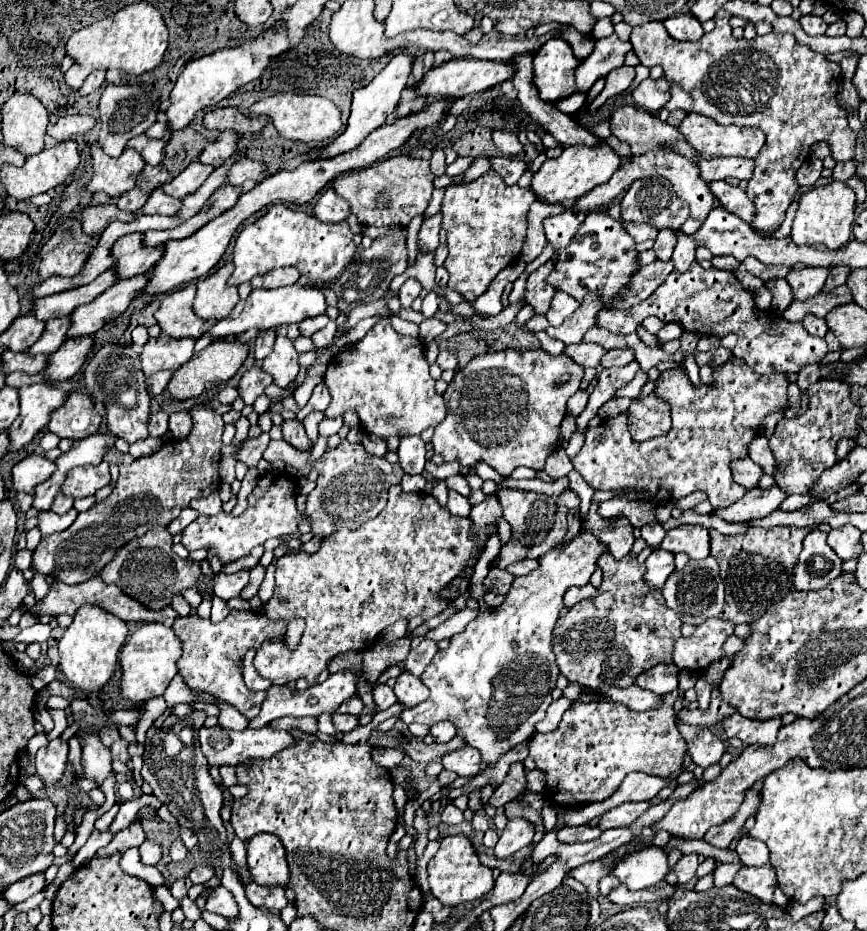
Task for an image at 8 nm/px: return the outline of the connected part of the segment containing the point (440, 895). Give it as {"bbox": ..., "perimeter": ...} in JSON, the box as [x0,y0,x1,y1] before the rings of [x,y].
{"bbox":[429,834,495,906],"perimeter":[[[463,834],[457,836],[447,836],[441,842],[441,848],[429,862],[429,884],[433,890],[433,896],[443,904],[443,906],[457,906],[463,902],[473,902],[489,894],[489,890],[495,886],[493,872],[479,862],[479,856],[475,848],[471,846],[469,838]]]}

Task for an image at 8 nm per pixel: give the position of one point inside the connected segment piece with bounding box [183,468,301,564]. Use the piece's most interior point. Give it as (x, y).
(272, 512)

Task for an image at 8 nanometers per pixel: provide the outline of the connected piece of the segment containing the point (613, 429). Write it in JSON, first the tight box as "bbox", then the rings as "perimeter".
{"bbox":[571,358,789,510],"perimeter":[[[731,358],[725,366],[717,368],[713,372],[713,378],[715,378],[713,386],[701,384],[699,388],[695,388],[683,370],[663,372],[661,378],[657,380],[655,394],[659,394],[663,400],[667,400],[671,404],[673,428],[669,430],[669,434],[651,438],[647,442],[635,442],[635,440],[631,440],[631,434],[627,432],[627,414],[619,414],[615,418],[603,420],[601,426],[589,428],[585,432],[585,444],[579,452],[579,458],[575,456],[571,460],[573,468],[595,490],[627,488],[627,490],[631,490],[629,494],[625,494],[629,500],[653,500],[655,506],[659,506],[663,502],[671,502],[673,498],[679,500],[679,498],[691,494],[693,490],[705,492],[715,510],[735,504],[739,498],[745,496],[747,490],[743,486],[735,484],[735,480],[731,478],[729,462],[733,458],[747,458],[749,442],[755,438],[757,428],[761,426],[761,422],[767,414],[789,408],[789,398],[787,398],[789,380],[787,380],[787,376],[775,376],[775,374],[761,376],[761,374],[753,372],[739,358]]]}

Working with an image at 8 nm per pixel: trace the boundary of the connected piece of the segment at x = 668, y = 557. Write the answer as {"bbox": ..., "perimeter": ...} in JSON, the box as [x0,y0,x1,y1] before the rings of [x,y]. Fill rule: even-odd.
{"bbox":[645,548,675,588],"perimeter":[[[655,548],[647,558],[645,566],[647,566],[647,574],[645,574],[647,584],[651,584],[653,588],[663,588],[667,576],[675,570],[675,560],[671,552],[663,548]]]}

